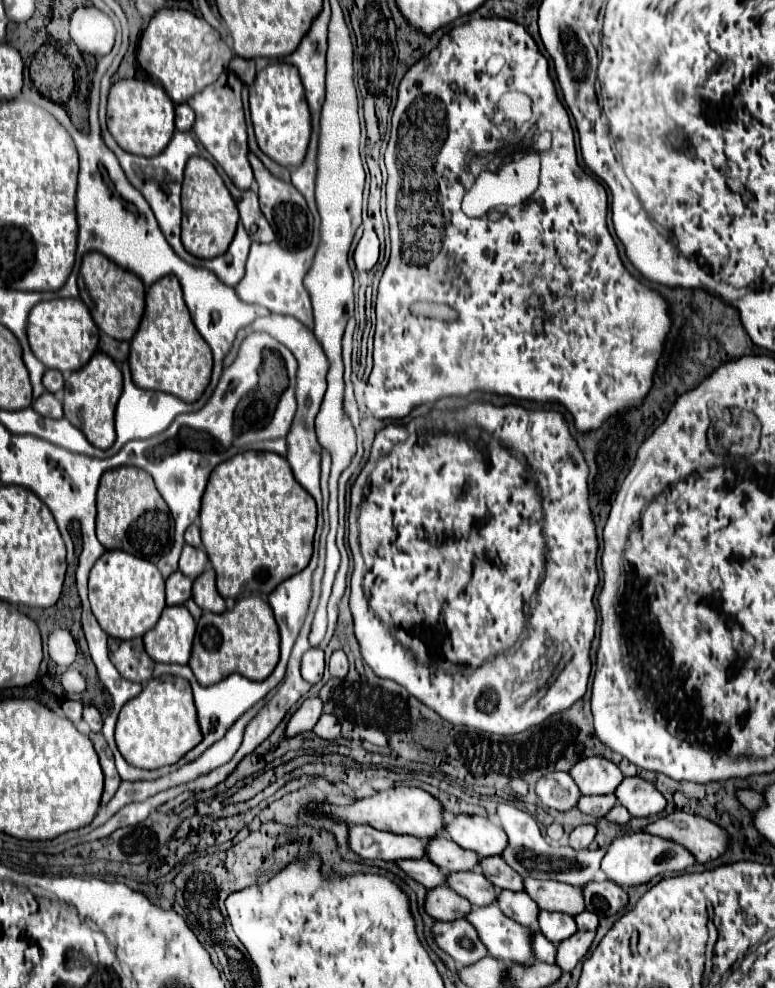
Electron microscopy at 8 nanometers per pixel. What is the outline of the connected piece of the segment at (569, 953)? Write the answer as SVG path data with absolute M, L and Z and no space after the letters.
M577 931L563 943L559 943L559 955L557 955L557 965L563 971L573 971L573 967L585 957L589 951L591 943L595 939L593 931Z

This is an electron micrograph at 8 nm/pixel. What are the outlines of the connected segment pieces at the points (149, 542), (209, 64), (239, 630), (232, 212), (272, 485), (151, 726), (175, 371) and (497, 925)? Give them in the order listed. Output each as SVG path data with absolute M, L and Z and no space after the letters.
M119 467L103 473L97 493L97 539L105 549L123 549L141 559L159 561L173 547L173 529L169 507L147 471Z
M161 9L141 35L137 59L139 65L163 85L171 101L179 105L215 83L215 79L229 67L233 51L205 19L183 9Z
M243 597L235 609L225 613L203 613L197 621L193 655L189 667L201 685L213 685L231 673L239 673L251 681L263 681L271 675L279 661L279 627L273 609L261 597Z
M191 157L185 167L185 179L183 179L183 225L181 225L181 239L185 249L203 259L211 259L217 255L223 255L233 241L237 223L239 223L239 211L237 205L227 191L221 175L215 171L215 167L203 159L203 157Z
M245 451L215 467L199 517L203 547L225 599L237 599L245 589L269 595L281 581L303 571L313 555L315 499L299 487L291 465L277 453Z
M173 675L151 679L143 691L131 699L127 707L123 707L115 729L115 741L121 755L129 765L139 769L159 769L163 765L173 765L187 751L199 745L201 739L203 735L197 721L191 685L187 679Z
M163 277L149 287L145 315L131 341L129 367L137 387L171 393L187 403L197 401L209 385L213 367L211 349L191 321L177 277Z
M491 903L489 907L473 907L467 921L477 927L477 933L487 945L491 957L503 959L505 963L519 963L523 967L535 963L531 947L533 929L503 915L497 903Z

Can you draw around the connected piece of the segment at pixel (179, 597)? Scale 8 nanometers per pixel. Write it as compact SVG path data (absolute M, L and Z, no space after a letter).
M175 571L167 579L167 605L183 605L187 599L191 599L191 579Z

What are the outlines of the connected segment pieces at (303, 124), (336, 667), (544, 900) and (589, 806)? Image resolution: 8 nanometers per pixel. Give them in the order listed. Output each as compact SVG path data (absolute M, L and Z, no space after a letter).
M289 63L267 65L249 87L249 109L259 149L283 167L301 165L311 139L311 113L299 73Z
M335 651L331 655L331 661L329 661L329 673L331 677L339 677L343 679L349 671L349 661L347 661L347 655L343 651Z
M525 879L525 891L545 911L561 911L569 915L579 915L585 911L583 891L579 887L559 881Z
M611 793L611 795L595 795L595 797L581 797L579 799L579 809L583 813L589 813L589 815L595 815L595 817L605 817L611 807L615 807L617 803L617 797Z

